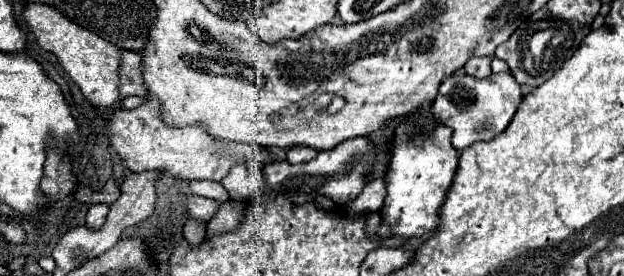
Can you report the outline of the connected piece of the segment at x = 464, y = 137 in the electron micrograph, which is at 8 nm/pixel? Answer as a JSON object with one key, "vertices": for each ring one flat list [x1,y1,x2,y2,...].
{"vertices":[[468,74,446,76,440,84,440,92,434,100,434,116,454,130,452,144,456,150,464,150,474,142,488,142,504,132,522,102,520,84,512,74,490,74,488,78,474,78]]}

